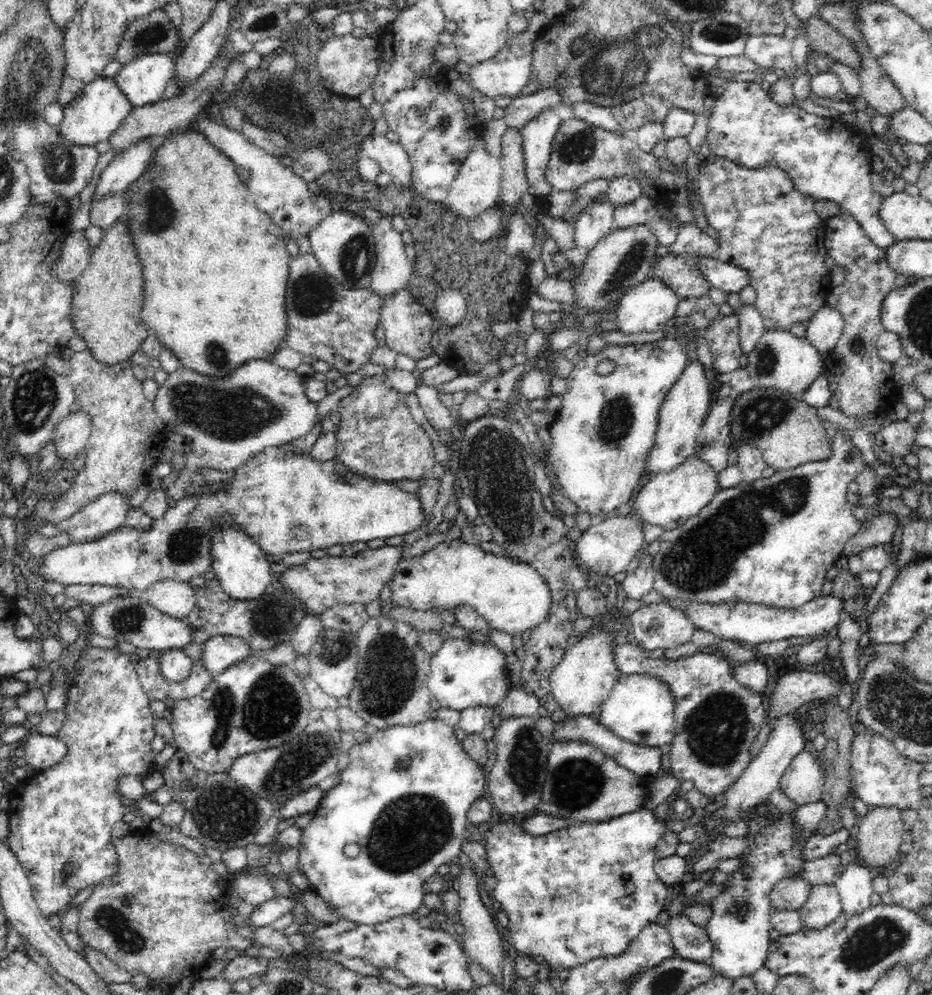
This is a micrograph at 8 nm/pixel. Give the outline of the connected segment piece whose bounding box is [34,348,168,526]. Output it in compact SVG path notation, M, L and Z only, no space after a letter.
M88 348L82 352L76 352L72 358L62 360L59 356L46 356L45 365L52 368L58 375L68 378L75 397L80 402L82 409L90 415L92 430L90 438L85 446L85 464L78 471L71 482L69 489L57 499L40 500L36 506L34 520L40 523L50 523L55 526L65 518L70 518L86 504L98 498L106 492L121 492L122 494L133 494L138 486L148 483L152 476L152 468L163 459L165 443L167 440L166 424L154 410L153 402L150 402L144 394L143 383L134 378L132 366L129 361L119 364L102 364L94 357Z

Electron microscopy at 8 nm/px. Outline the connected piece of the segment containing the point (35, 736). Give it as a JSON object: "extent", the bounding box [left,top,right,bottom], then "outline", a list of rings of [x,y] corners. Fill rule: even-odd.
{"extent":[16,731,67,772],"outline":[[[33,731],[16,751],[23,756],[30,768],[39,772],[56,766],[65,757],[67,748],[54,735],[43,735]]]}

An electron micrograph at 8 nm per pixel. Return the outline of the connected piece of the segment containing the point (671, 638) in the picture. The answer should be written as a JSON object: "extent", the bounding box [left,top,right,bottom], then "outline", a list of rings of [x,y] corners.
{"extent":[629,601,696,651],"outline":[[[666,601],[642,604],[629,618],[632,621],[631,630],[633,631],[631,640],[646,651],[656,650],[656,648],[676,648],[686,644],[691,641],[692,634],[696,629],[683,610],[675,609]]]}

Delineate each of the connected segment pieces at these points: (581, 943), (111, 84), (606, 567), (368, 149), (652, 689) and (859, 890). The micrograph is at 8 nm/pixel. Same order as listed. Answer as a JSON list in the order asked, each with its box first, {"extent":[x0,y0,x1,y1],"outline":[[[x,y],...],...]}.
[{"extent":[480,807,675,973],"outline":[[[643,807],[635,812],[620,816],[619,818],[608,819],[605,822],[582,823],[574,827],[561,828],[561,830],[554,830],[550,834],[536,837],[528,834],[522,828],[520,819],[516,817],[503,818],[486,830],[486,840],[483,844],[486,848],[487,862],[492,874],[481,875],[480,879],[484,880],[484,888],[489,892],[491,898],[497,900],[502,905],[502,910],[508,915],[508,921],[510,921],[510,936],[508,941],[516,948],[516,952],[518,952],[520,957],[530,957],[532,959],[544,958],[544,962],[551,968],[552,973],[562,970],[562,968],[572,970],[574,966],[580,966],[582,963],[594,960],[594,958],[622,954],[628,948],[630,942],[643,930],[645,925],[657,920],[658,914],[668,907],[666,903],[668,886],[655,873],[655,863],[658,859],[653,851],[658,844],[658,840],[662,838],[666,828],[668,828],[668,824],[671,824],[675,820],[675,816],[670,814],[663,820],[657,819],[655,813],[655,811]]]},{"extent":[56,76,133,146],"outline":[[[100,76],[85,85],[70,106],[63,107],[64,118],[56,127],[57,133],[74,146],[95,146],[118,130],[133,108],[113,78]]]},{"extent":[575,505,644,577],"outline":[[[631,505],[626,506],[630,512],[626,515],[613,515],[594,520],[587,530],[582,532],[577,540],[575,550],[580,560],[586,564],[591,575],[614,577],[620,572],[626,572],[634,563],[639,550],[644,546],[644,520],[631,510]]]},{"extent":[359,135,412,189],"outline":[[[368,135],[359,142],[359,150],[362,156],[375,160],[380,165],[382,171],[390,173],[397,184],[411,189],[412,167],[410,166],[406,149],[402,144],[390,141],[384,135]]]},{"extent":[598,674,675,750],"outline":[[[650,674],[620,675],[598,712],[601,712],[598,720],[600,724],[606,726],[614,736],[634,744],[666,750],[675,735],[674,695],[666,683]]]},{"extent":[834,864,872,915],"outline":[[[849,864],[839,873],[834,885],[841,898],[843,913],[858,915],[871,906],[872,880],[872,874],[864,864]]]}]

